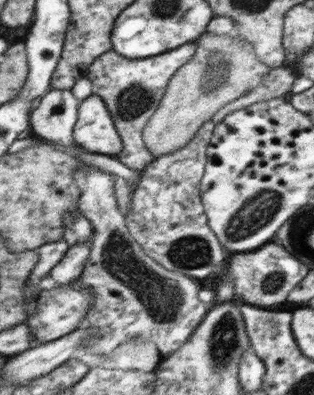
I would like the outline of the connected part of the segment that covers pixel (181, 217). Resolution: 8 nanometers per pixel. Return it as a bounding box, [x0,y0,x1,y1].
[126,122,233,279]

